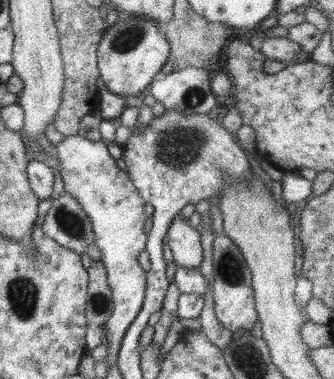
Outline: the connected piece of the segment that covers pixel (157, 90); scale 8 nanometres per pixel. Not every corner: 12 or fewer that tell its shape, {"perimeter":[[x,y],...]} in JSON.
{"perimeter":[[198,67],[153,80],[166,110],[209,114],[217,104],[210,74]]}

